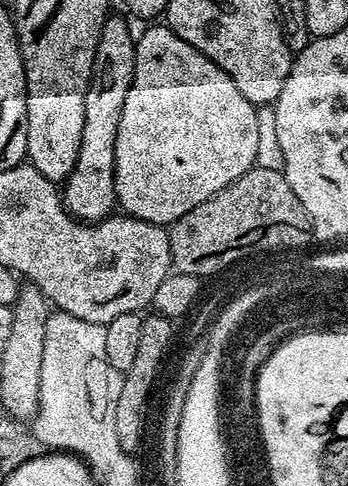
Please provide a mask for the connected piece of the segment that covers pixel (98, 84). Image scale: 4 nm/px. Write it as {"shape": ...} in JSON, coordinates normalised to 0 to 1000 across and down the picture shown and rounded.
{"shape":[[[313,33],[293,49],[282,99],[270,115],[264,163],[247,189],[247,255],[236,255],[236,296],[224,337],[178,383],[184,426],[233,457],[290,457],[336,430],[328,387],[328,288],[339,288],[339,247],[351,247],[351,214],[385,156],[391,78],[379,62],[333,33]]]}

